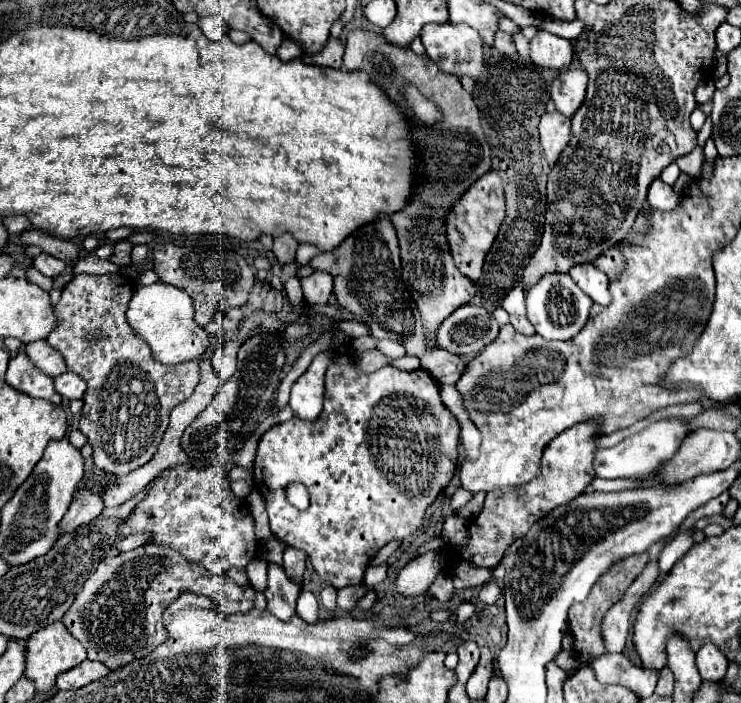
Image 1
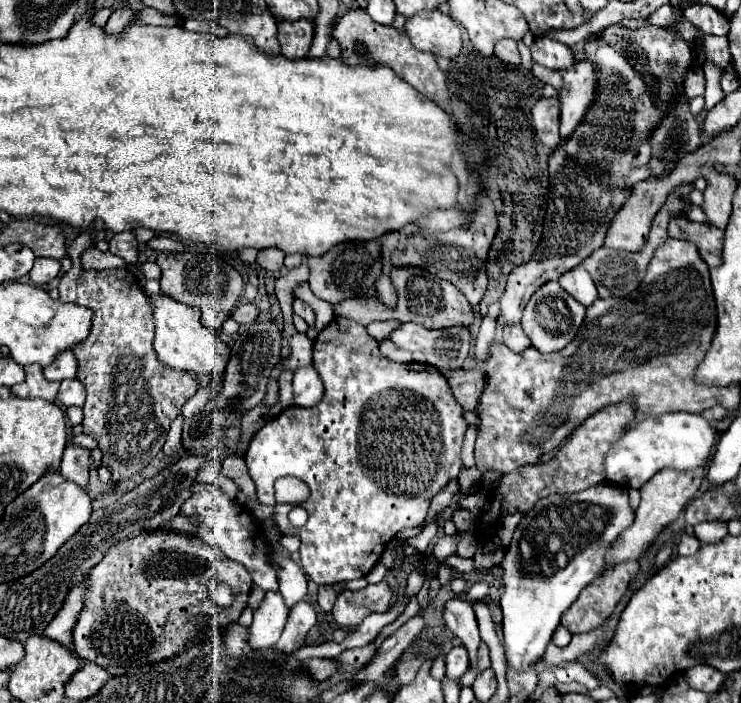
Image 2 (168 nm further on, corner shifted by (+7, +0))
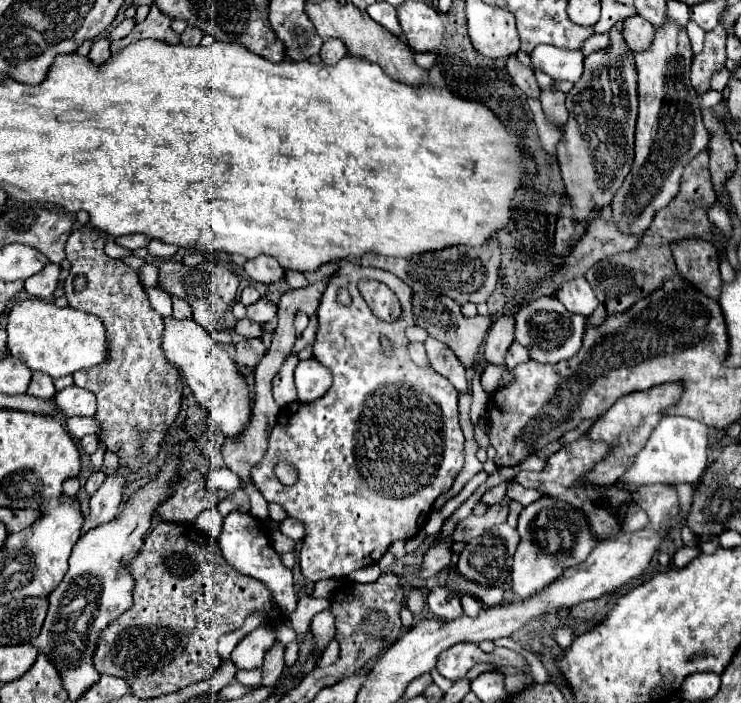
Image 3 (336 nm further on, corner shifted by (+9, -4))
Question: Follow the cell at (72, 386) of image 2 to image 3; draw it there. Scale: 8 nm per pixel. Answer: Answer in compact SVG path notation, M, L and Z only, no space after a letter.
M70 385L64 391L60 391L56 397L56 405L58 409L66 415L66 417L74 417L74 415L96 415L96 397L94 393Z

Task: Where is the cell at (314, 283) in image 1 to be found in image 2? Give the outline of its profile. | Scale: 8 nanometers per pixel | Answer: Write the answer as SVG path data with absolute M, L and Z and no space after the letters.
M294 299L294 313L300 315L310 327L314 327L314 319L316 319L316 315L314 315L314 311L312 311L312 307L310 307L308 303L304 303L302 299Z

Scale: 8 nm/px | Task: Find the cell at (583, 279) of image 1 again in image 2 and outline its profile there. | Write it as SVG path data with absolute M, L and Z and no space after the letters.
M578 265L576 269L564 273L558 281L560 281L560 285L562 285L572 297L576 297L584 307L592 305L592 303L598 299L596 285L594 285L590 273L588 273L582 265Z

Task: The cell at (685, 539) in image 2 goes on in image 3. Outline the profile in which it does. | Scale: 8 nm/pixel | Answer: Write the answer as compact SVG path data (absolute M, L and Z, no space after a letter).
M682 547L682 549L678 549L676 553L674 553L674 557L672 557L672 567L676 567L676 569L680 569L680 567L684 567L684 565L688 565L694 557L698 557L700 555L700 549L698 547Z

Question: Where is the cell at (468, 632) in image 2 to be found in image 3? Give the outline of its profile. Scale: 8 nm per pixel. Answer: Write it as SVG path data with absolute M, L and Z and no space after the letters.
M436 585L430 595L428 595L428 607L430 611L440 617L440 619L454 619L462 615L462 605L460 605L460 597L456 595L456 591L452 591L446 585Z

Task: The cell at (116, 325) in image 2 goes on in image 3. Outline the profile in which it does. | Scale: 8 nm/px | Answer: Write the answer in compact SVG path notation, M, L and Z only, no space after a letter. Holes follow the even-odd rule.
M90 225L78 227L66 243L66 259L72 263L70 275L64 283L66 299L74 309L96 313L106 325L110 343L108 365L80 369L72 377L78 387L96 395L96 421L104 431L100 439L106 449L120 457L120 469L116 475L108 475L100 489L90 497L90 513L84 517L80 537L116 519L122 501L122 485L126 481L122 473L126 469L140 469L158 455L168 427L172 427L178 417L182 399L180 371L168 363L162 351L162 317L150 307L148 295L138 279L138 271L128 267L122 259L108 257L104 253L104 243L106 235L98 233ZM76 275L86 277L86 287L82 291L72 287L72 279Z

